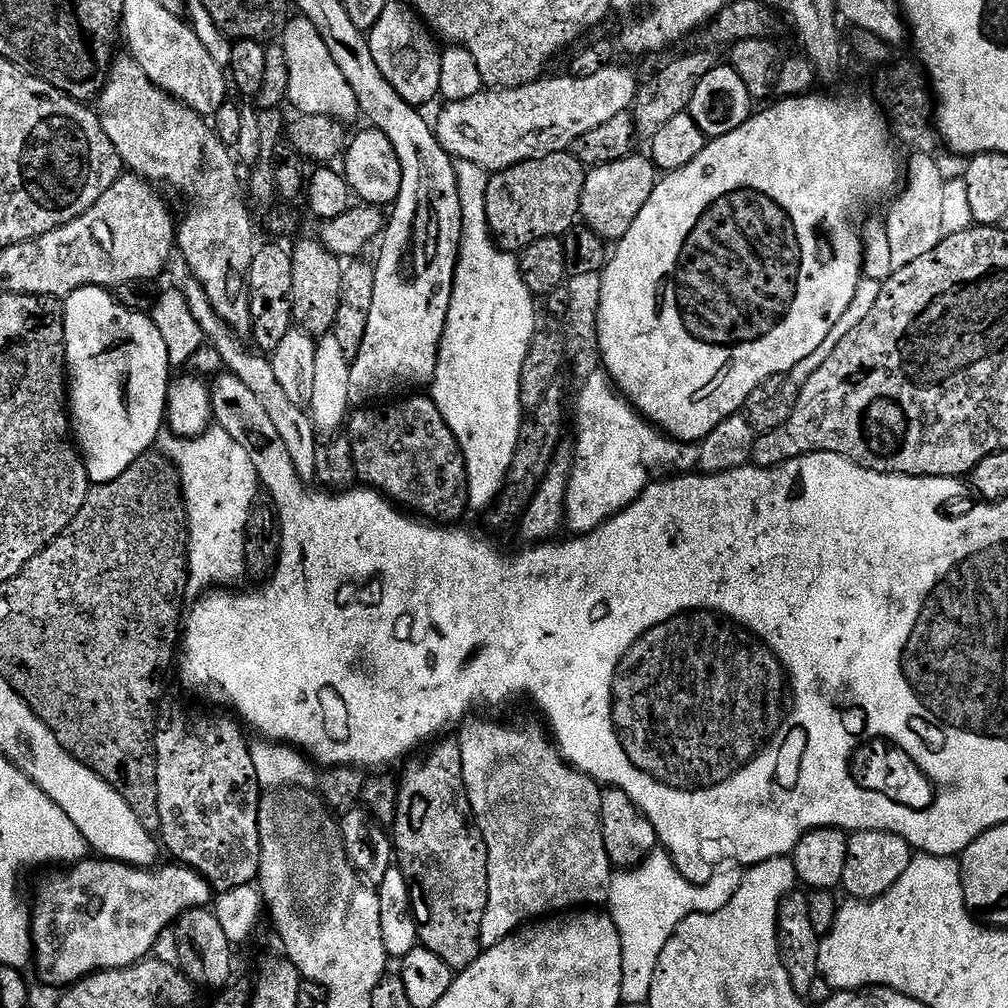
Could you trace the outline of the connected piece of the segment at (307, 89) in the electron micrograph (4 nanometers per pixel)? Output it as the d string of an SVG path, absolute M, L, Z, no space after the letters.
M292 18L282 29L282 47L288 63L289 105L293 104L297 113L309 116L322 114L339 120L345 126L351 126L355 120L361 119L358 98L354 98L354 90L350 90L350 82L342 75L342 70L330 58L330 50L326 50L326 42L318 34L315 26L306 19Z

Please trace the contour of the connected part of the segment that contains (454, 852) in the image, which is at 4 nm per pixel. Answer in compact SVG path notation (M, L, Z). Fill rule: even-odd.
M443 740L433 743L427 749L428 757L399 781L394 860L408 879L412 893L410 912L416 918L419 943L438 954L446 966L463 970L482 951L480 935L488 901L488 855L468 804L460 741Z

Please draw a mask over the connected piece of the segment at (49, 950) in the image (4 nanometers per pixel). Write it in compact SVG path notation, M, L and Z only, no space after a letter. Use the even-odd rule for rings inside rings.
M85 858L79 864L65 867L63 870L52 870L48 877L36 888L36 905L31 905L32 914L32 954L34 957L34 968L40 971L40 976L48 984L64 984L71 986L84 979L85 976L93 976L96 972L105 972L111 968L125 968L136 964L140 960L153 955L152 947L160 940L164 931L171 929L176 921L185 912L194 908L208 908L214 900L214 889L212 884L203 876L195 872L193 868L187 867L179 862L171 862L165 868L157 867L155 870L134 868L130 864L122 864L118 860L106 860L103 858Z

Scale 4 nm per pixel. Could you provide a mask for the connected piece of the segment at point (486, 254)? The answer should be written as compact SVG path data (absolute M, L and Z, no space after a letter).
M465 160L456 164L456 185L462 206L460 258L456 261L456 277L452 283L450 310L440 339L440 351L436 353L436 374L430 381L431 398L460 443L468 475L468 508L472 510L487 509L504 491L504 479L508 477L510 462L518 446L522 419L519 374L530 350L532 337L538 331L537 301L523 282L520 261L513 253L498 247L492 239L492 231L488 229L486 190L489 179L489 173L477 164Z

